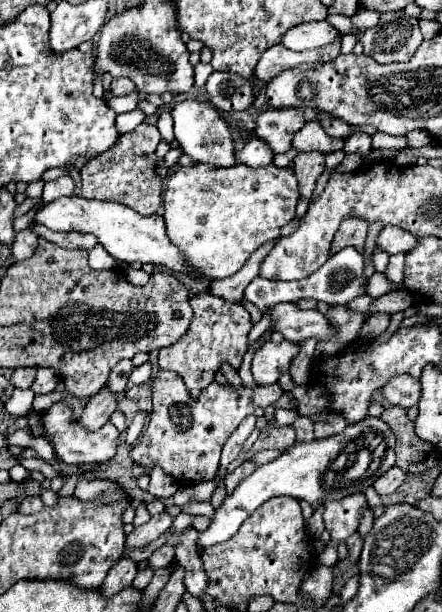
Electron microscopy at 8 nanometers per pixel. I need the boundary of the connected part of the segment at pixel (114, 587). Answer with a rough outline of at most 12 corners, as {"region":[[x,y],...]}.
{"region":[[118,559],[102,585],[102,595],[116,595],[130,587],[136,561]]}

